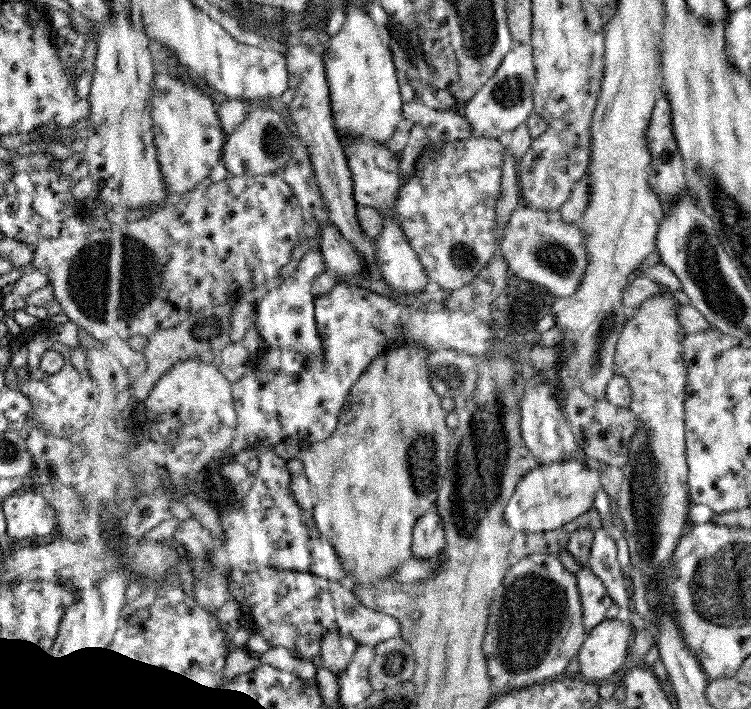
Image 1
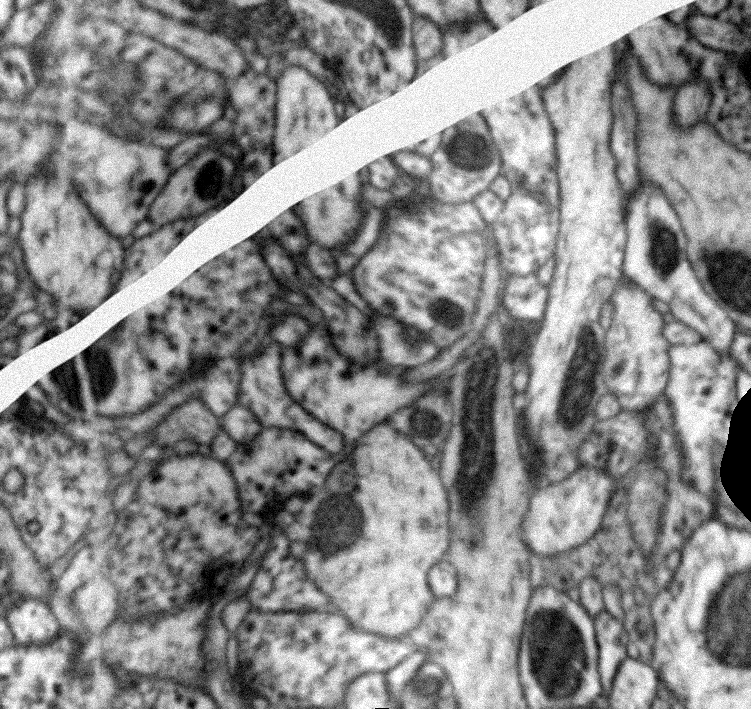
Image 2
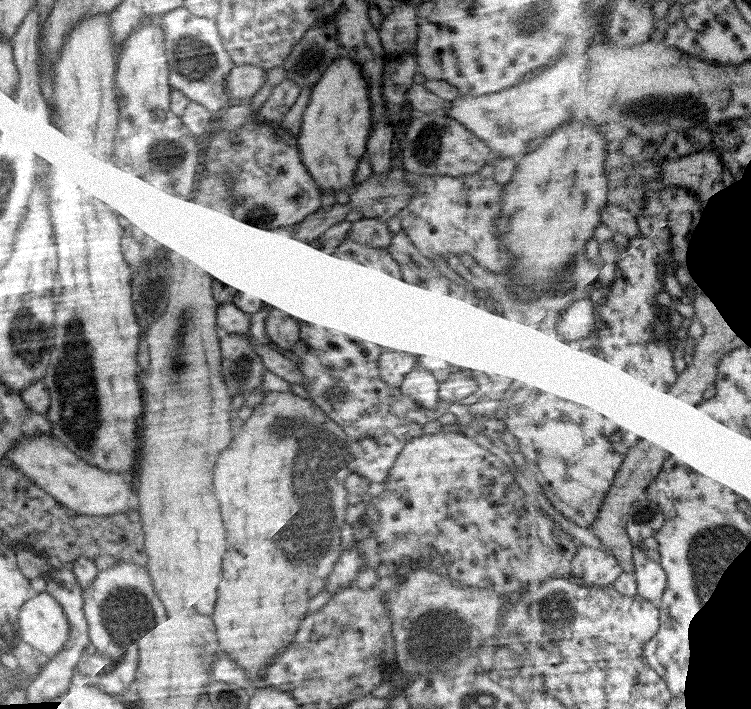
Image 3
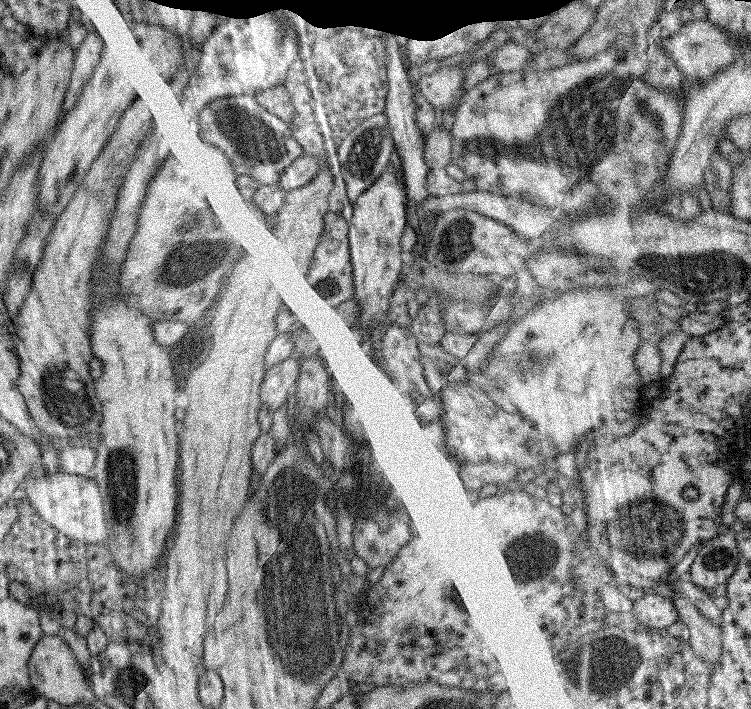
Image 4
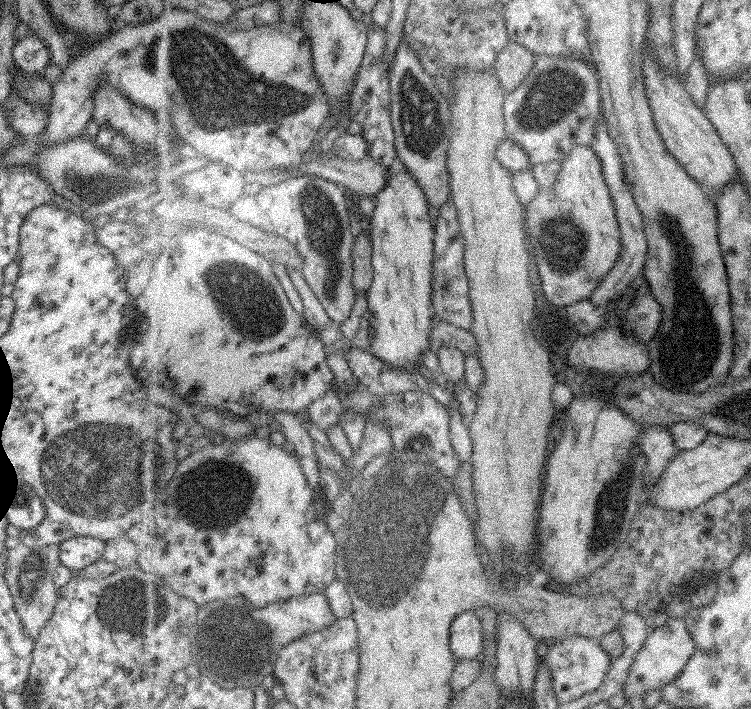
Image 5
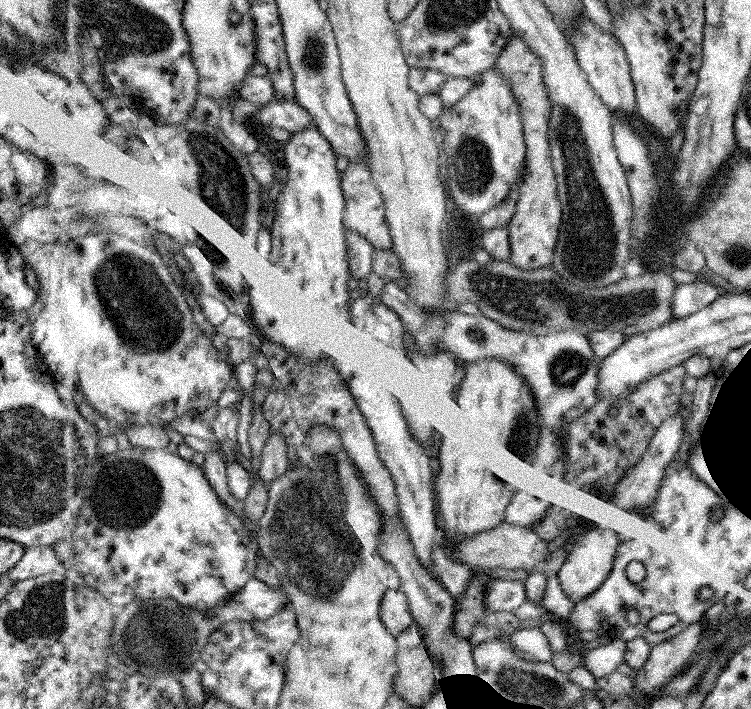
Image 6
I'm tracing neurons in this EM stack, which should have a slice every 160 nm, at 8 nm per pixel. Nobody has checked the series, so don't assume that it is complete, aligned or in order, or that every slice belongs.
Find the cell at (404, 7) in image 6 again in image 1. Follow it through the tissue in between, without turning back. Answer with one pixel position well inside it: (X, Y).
(521, 13)

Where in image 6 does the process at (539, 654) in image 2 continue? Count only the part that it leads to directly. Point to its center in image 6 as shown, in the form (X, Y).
(504, 596)

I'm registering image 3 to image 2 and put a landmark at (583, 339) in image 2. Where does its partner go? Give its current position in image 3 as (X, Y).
(74, 313)

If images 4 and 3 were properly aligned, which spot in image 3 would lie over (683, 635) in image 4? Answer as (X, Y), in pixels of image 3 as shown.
(627, 588)

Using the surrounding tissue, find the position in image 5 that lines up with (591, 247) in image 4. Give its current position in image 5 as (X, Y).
(191, 172)

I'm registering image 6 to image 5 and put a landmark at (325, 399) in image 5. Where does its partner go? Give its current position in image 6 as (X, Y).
(227, 400)

